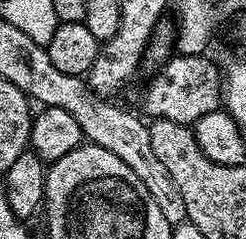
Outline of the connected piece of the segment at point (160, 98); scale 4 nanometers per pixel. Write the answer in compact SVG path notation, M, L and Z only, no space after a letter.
M176 54L168 58L148 83L141 105L142 112L151 119L167 120L192 126L203 115L211 114L222 104L222 72L208 56Z

